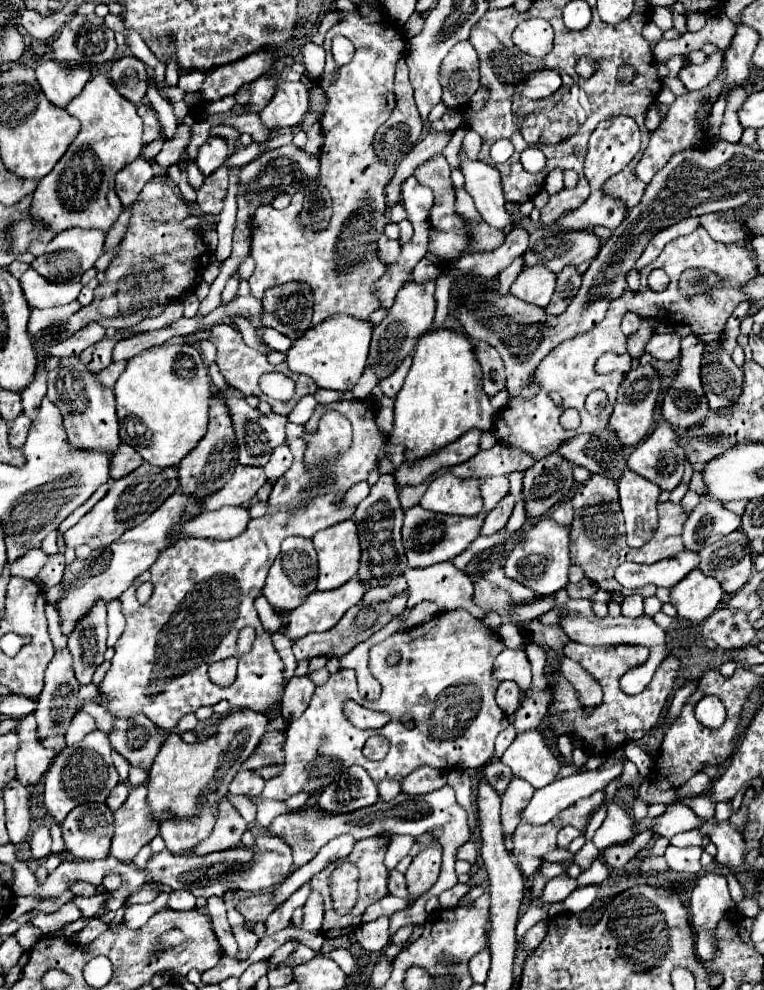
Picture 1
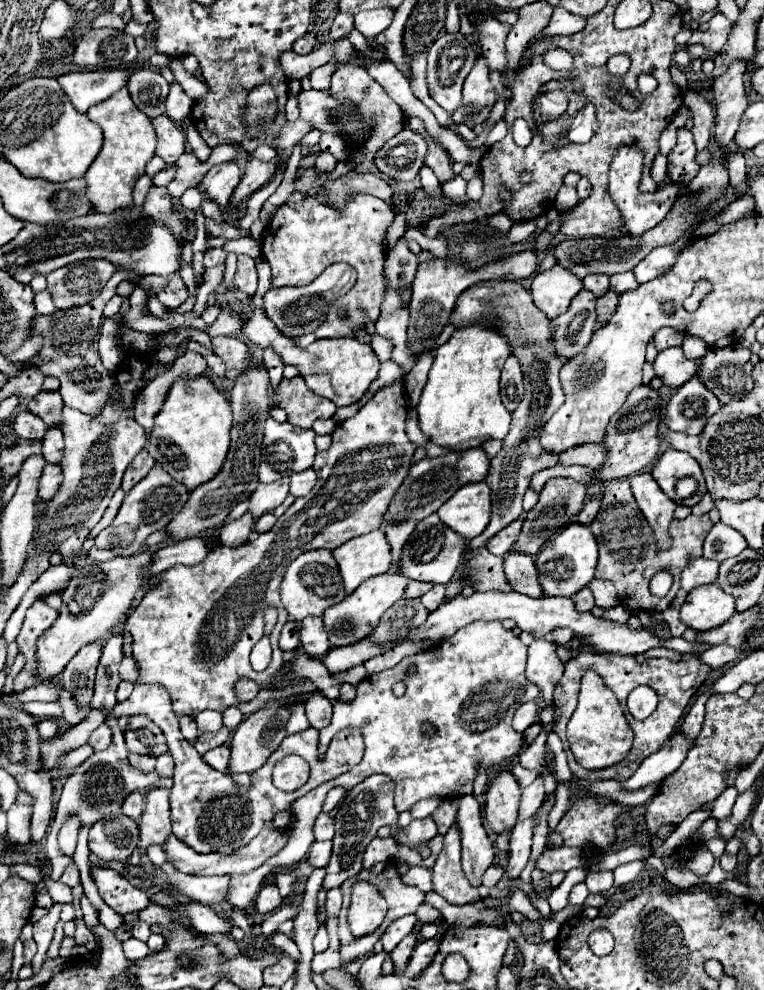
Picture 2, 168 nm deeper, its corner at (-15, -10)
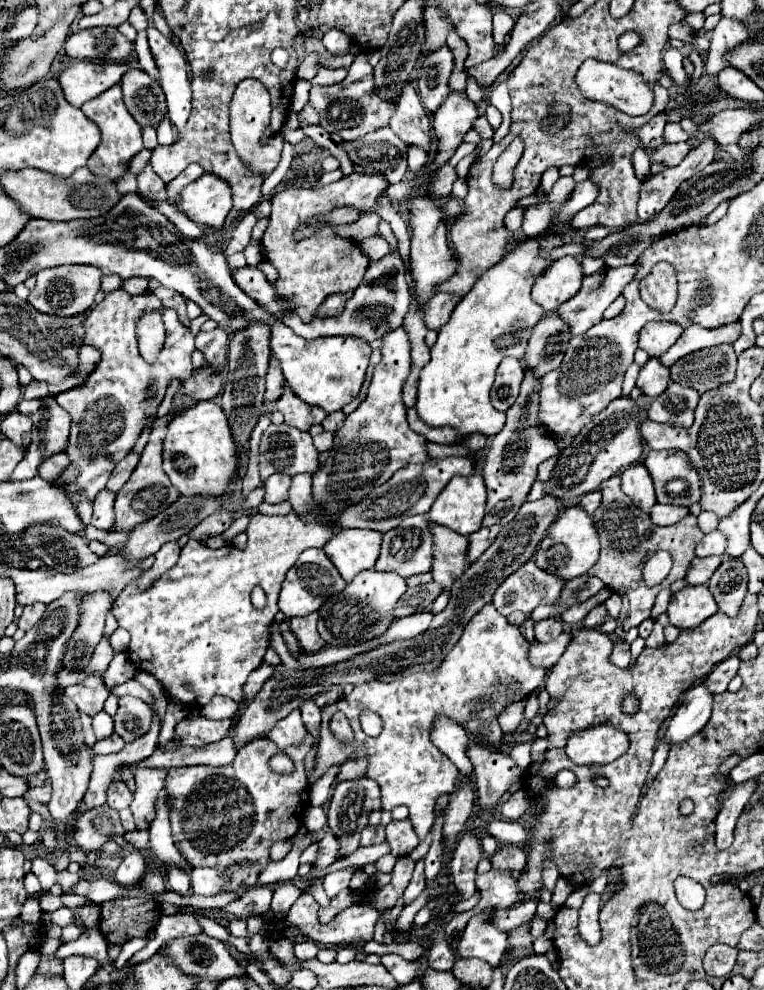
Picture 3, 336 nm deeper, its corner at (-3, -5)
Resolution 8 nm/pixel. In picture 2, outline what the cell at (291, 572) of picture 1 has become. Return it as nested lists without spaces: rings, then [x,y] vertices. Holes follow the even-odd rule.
[[[316,549],[316,551],[308,551],[308,553],[298,555],[288,565],[282,587],[280,587],[282,605],[288,611],[290,619],[294,619],[298,623],[310,615],[320,617],[326,607],[340,603],[344,597],[346,597],[346,593],[344,593],[344,583],[342,583],[338,565],[336,565],[332,553],[326,549]]]

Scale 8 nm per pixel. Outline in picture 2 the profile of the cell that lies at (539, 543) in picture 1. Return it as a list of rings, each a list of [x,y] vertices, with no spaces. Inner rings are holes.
[[[580,523],[566,525],[540,549],[536,557],[536,569],[540,575],[540,587],[544,595],[546,597],[572,597],[574,593],[578,593],[592,581],[596,561],[598,561],[598,547],[590,529]]]

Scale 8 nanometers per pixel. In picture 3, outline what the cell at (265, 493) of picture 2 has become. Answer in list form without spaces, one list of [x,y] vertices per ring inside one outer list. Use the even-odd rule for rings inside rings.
[[[272,474],[266,482],[264,482],[264,488],[266,488],[266,498],[264,502],[268,504],[280,504],[284,500],[288,500],[288,486],[290,486],[290,476],[286,474]]]

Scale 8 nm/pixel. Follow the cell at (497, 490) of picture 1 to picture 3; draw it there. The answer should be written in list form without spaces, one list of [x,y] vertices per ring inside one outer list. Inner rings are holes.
[[[616,398],[612,406],[608,406],[602,414],[592,418],[584,430],[574,436],[572,444],[562,450],[558,456],[558,466],[554,466],[548,482],[534,482],[528,500],[540,500],[542,496],[556,496],[560,500],[574,500],[588,492],[600,488],[604,480],[620,472],[620,468],[628,468],[642,454],[642,438],[638,430],[638,406],[632,398]]]

